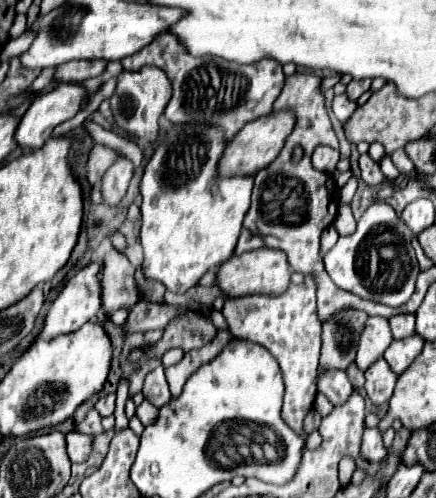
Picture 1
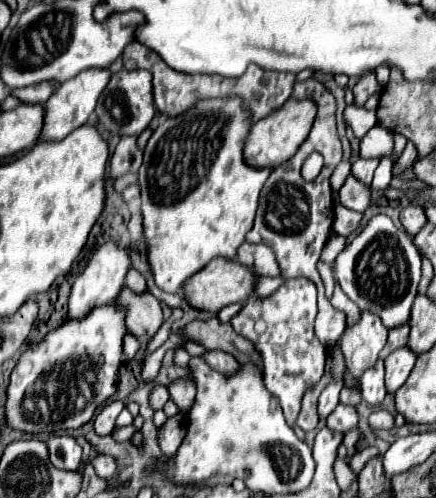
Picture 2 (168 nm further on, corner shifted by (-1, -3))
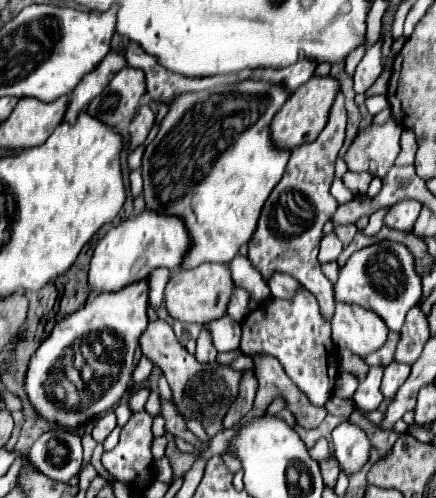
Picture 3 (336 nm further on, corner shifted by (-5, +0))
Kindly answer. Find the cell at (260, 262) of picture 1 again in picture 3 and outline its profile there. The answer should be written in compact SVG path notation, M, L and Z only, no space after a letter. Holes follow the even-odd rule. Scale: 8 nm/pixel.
M199 264L191 270L177 270L171 274L171 280L165 288L165 306L169 314L183 322L199 322L207 324L215 318L225 316L227 304L231 300L231 294L235 290L235 282L231 280L229 264Z

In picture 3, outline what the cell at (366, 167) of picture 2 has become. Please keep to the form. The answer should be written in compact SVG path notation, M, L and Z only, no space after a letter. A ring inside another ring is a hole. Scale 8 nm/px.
M391 118L383 126L371 124L361 130L345 154L351 172L369 172L383 178L399 154L403 128Z

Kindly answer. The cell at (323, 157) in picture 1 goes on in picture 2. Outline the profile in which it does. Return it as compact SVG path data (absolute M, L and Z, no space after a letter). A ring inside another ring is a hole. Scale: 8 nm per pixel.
M313 153L311 157L307 157L307 161L305 161L303 167L301 167L303 179L305 179L305 181L313 181L313 179L319 175L321 167L323 167L323 157L321 157L319 153Z

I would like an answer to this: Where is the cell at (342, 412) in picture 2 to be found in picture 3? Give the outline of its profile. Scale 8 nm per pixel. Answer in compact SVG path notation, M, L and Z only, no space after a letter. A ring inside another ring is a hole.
M345 420L333 430L333 446L333 454L339 460L341 470L345 470L351 476L367 462L371 442L357 424Z

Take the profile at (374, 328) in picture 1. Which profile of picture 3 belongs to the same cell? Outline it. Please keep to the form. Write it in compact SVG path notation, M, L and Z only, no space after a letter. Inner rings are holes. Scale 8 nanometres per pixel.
M337 304L331 326L333 342L339 348L349 348L361 358L379 350L389 332L387 324L383 324L375 312L359 308L357 304Z

